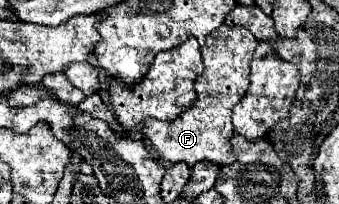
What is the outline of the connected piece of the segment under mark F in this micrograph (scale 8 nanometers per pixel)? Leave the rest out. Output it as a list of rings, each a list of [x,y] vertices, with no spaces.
[[[222,24],[218,30],[208,34],[206,44],[202,46],[202,60],[204,60],[204,74],[196,80],[196,104],[186,110],[174,122],[160,122],[160,120],[144,120],[144,136],[150,140],[152,148],[158,152],[160,158],[176,164],[186,162],[194,166],[196,162],[208,160],[218,166],[232,164],[232,136],[234,126],[230,122],[232,108],[244,98],[250,86],[250,60],[252,52],[258,46],[258,40],[252,32],[242,26],[228,26]]]

